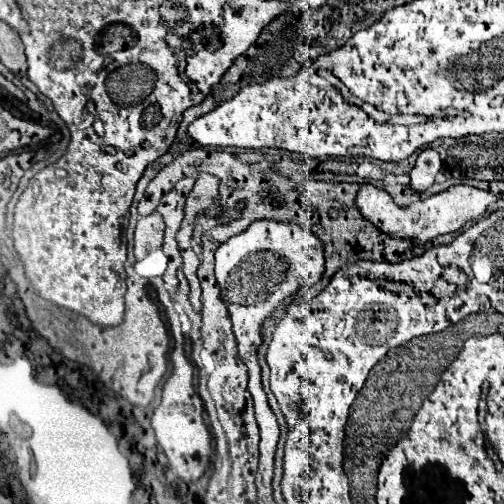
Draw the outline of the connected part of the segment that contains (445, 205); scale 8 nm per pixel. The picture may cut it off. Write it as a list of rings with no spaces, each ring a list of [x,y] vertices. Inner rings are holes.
[[[372,183],[360,185],[358,197],[356,197],[360,213],[364,213],[364,217],[368,217],[378,229],[392,233],[394,237],[410,237],[414,243],[426,243],[438,235],[458,231],[466,221],[482,217],[488,205],[494,201],[496,197],[492,193],[470,187],[470,185],[454,185],[442,193],[436,193],[405,208],[397,206],[384,189]]]

